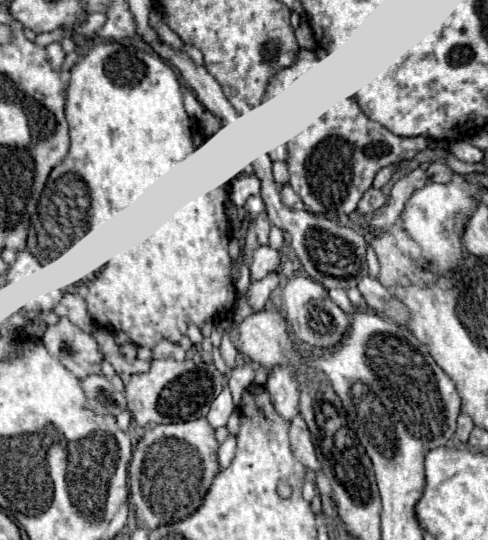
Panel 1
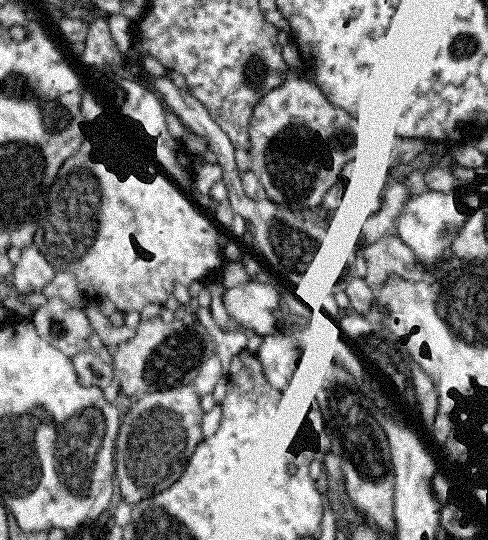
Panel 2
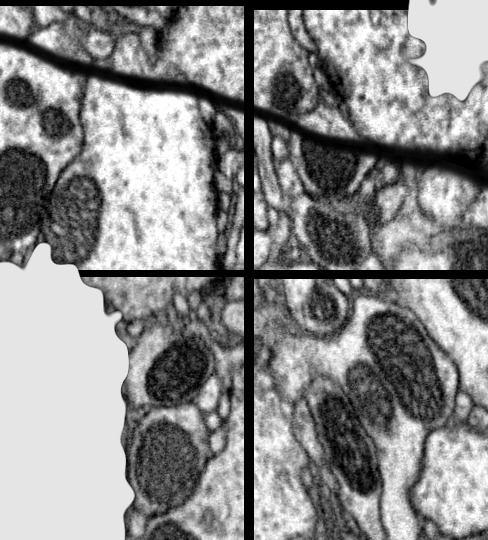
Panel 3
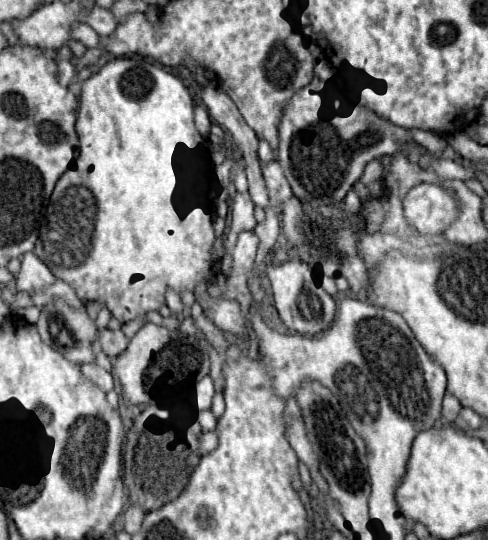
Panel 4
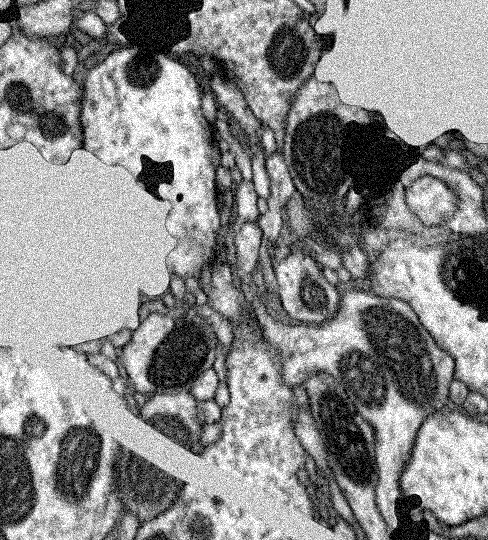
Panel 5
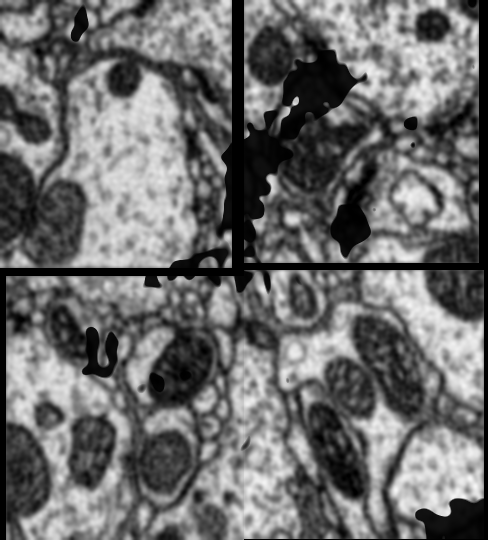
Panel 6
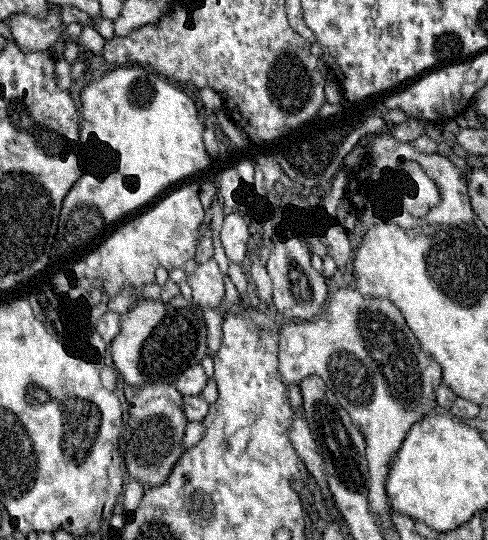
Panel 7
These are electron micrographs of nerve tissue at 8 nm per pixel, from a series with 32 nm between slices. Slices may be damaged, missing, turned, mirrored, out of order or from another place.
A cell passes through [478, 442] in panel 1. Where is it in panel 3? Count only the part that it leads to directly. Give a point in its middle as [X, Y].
[480, 418]

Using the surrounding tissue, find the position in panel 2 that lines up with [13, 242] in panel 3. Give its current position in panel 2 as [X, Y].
[11, 237]

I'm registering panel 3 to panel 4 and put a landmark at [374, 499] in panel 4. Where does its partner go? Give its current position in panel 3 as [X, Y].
[386, 499]

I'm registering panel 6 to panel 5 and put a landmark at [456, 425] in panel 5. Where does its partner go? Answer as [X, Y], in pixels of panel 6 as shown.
[443, 438]

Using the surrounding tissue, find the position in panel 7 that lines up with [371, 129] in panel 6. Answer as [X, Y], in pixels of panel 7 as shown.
[372, 117]

